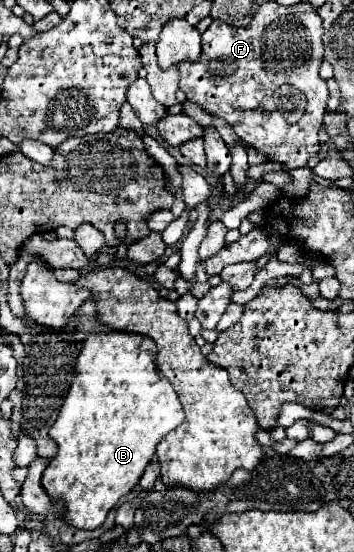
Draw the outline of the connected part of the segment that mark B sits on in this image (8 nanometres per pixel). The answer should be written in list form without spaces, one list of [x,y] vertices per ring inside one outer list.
[[[106,331],[106,333],[90,333],[84,341],[82,353],[77,357],[76,372],[72,382],[72,387],[66,395],[66,401],[58,413],[58,419],[54,421],[54,425],[50,427],[50,437],[56,441],[58,445],[58,455],[48,463],[44,475],[42,475],[42,485],[46,489],[46,493],[52,499],[62,499],[66,505],[66,513],[64,519],[66,523],[78,527],[78,529],[96,529],[106,521],[108,511],[124,497],[132,491],[132,487],[140,481],[146,465],[152,461],[154,453],[156,453],[156,445],[160,443],[162,437],[166,437],[170,431],[174,431],[178,425],[184,423],[184,409],[182,403],[176,395],[176,391],[172,389],[170,381],[166,381],[166,377],[162,377],[158,365],[156,365],[156,345],[152,339],[148,339],[146,335],[138,335],[138,333],[126,333],[126,331]]]

